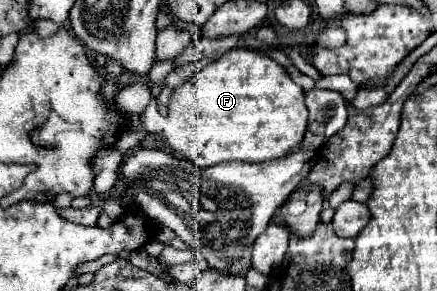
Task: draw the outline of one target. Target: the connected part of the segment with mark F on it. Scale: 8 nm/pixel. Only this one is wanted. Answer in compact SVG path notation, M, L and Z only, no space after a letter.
M230 50L174 90L168 116L146 116L144 110L140 130L124 132L116 146L124 154L138 146L146 134L156 132L200 168L216 166L218 160L260 162L280 158L298 148L304 138L308 124L304 96L306 90L294 84L272 58L252 50Z

